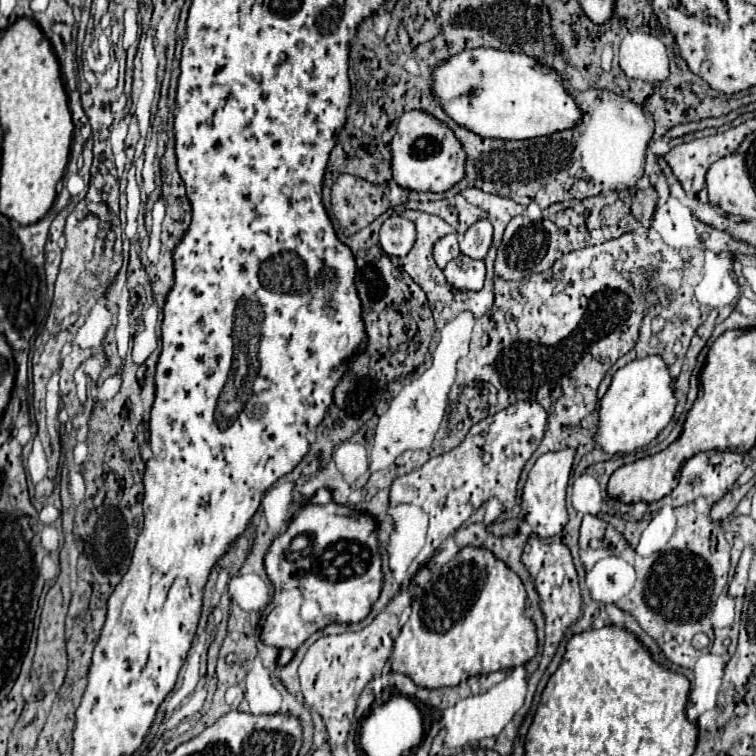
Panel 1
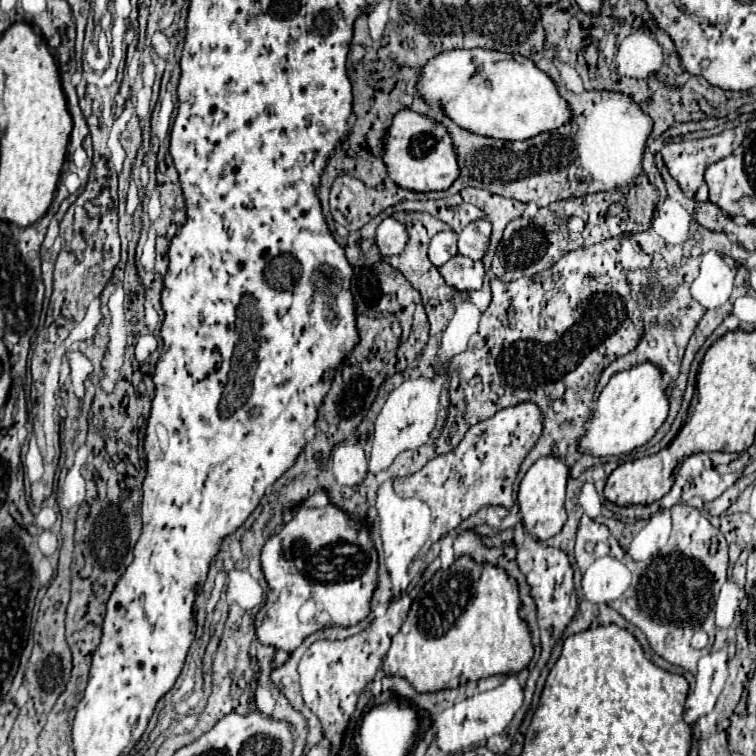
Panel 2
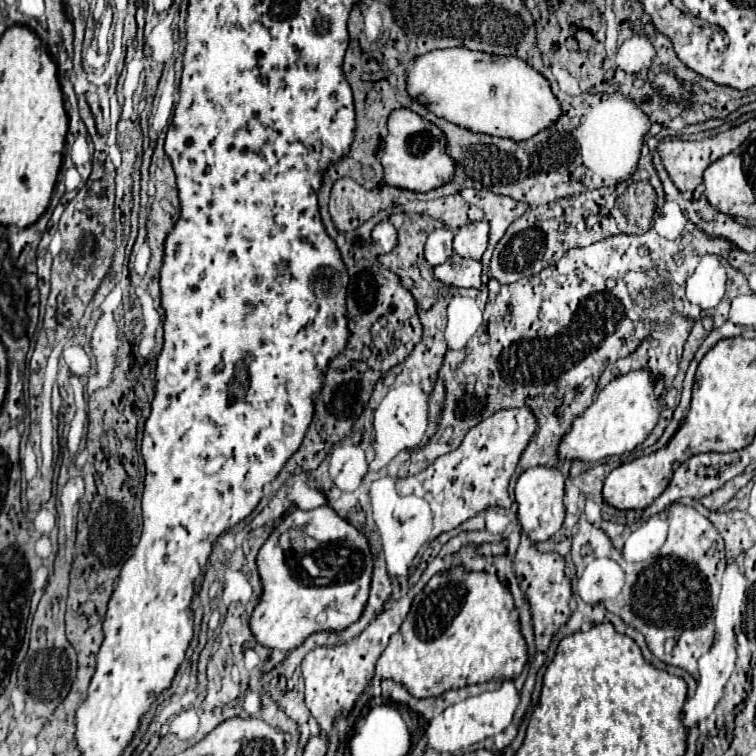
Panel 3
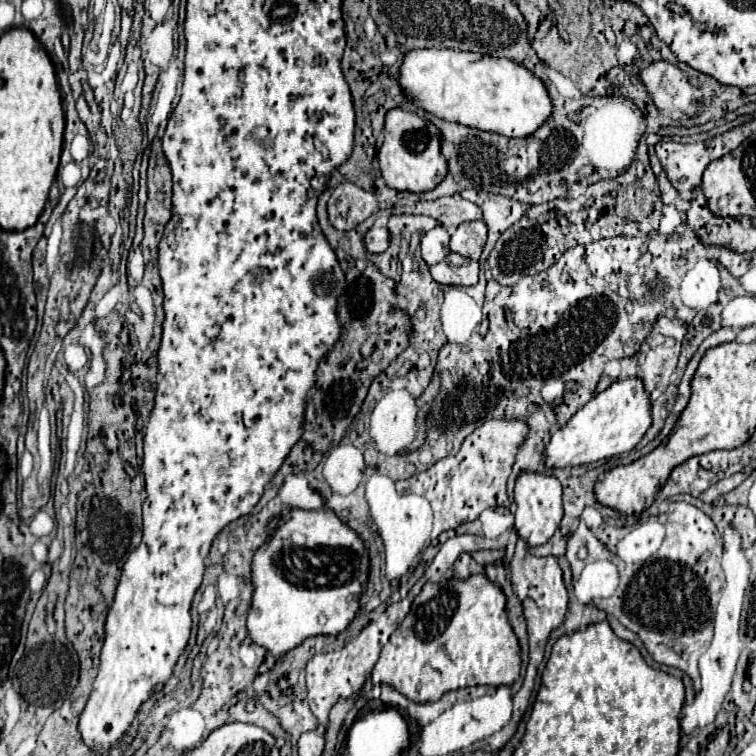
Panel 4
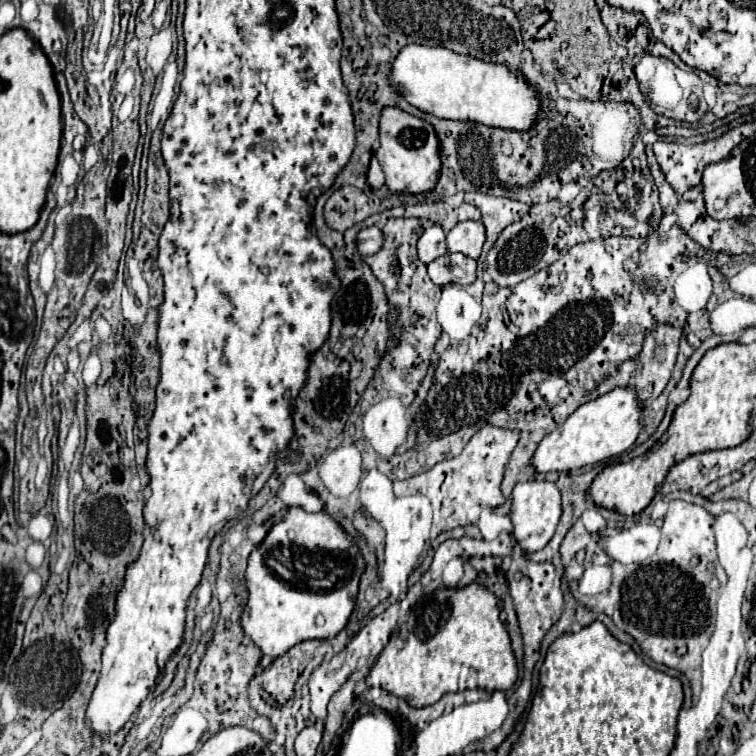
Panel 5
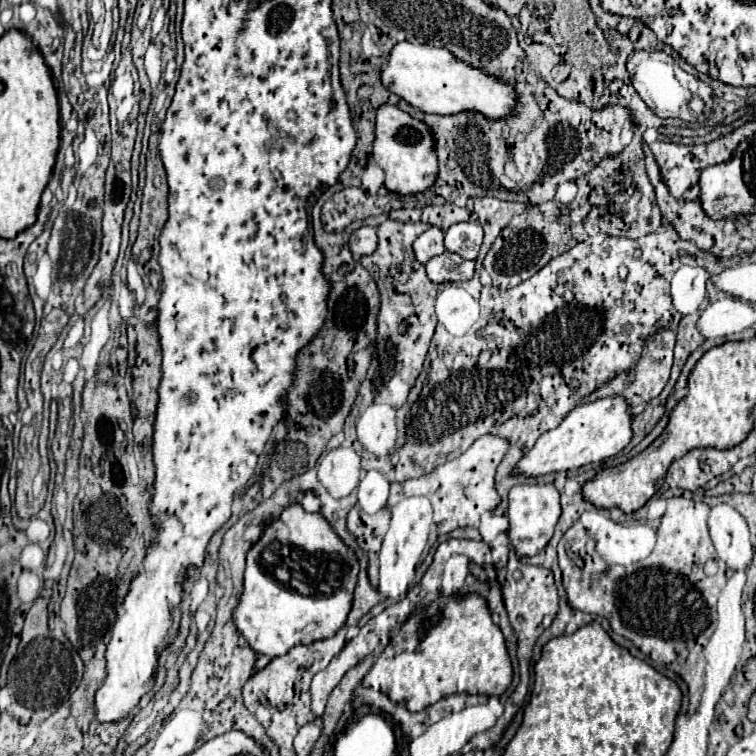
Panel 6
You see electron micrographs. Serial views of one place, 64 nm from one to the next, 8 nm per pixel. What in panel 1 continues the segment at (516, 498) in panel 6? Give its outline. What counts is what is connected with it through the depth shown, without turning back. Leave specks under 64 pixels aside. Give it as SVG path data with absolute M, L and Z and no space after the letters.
M558 450L558 452L546 452L536 460L532 466L526 484L522 488L522 510L524 510L524 520L530 524L532 532L540 538L552 538L562 532L564 524L568 522L568 512L566 512L566 486L570 478L574 462L574 450Z

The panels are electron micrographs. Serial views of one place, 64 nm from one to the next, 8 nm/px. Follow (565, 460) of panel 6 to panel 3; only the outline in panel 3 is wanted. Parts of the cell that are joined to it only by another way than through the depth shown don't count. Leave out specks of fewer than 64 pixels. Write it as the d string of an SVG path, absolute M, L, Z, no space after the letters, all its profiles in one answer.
M628 372L618 376L598 392L594 402L580 416L574 418L572 428L560 438L558 458L570 462L596 462L606 456L630 452L652 432L658 414L660 402L654 396L654 380L650 372Z

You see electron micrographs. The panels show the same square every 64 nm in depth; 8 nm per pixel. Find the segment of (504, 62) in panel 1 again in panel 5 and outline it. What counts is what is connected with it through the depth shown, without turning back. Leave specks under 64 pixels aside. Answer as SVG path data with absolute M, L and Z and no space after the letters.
M406 44L400 48L398 56L392 62L392 70L388 74L390 86L412 106L416 106L422 112L434 114L438 118L448 120L474 120L484 126L496 126L496 128L508 128L508 130L528 130L540 112L540 100L538 92L530 88L520 76L514 72L508 72L504 64L488 64L470 56L460 56L448 48L432 48L422 44Z

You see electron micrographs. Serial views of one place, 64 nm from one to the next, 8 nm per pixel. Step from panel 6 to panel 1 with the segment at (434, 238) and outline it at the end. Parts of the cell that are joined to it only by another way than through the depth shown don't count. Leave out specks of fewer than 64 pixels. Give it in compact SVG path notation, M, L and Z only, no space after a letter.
M446 234L446 236L438 238L436 244L434 244L434 250L432 250L432 256L434 256L434 262L436 262L438 268L444 268L450 260L460 256L458 236L456 234Z

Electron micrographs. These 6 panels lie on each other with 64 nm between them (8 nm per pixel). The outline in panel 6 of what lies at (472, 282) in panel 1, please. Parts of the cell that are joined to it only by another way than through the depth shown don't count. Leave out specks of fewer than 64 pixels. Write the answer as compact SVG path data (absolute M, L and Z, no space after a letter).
M444 252L434 256L426 264L426 274L434 284L442 282L462 282L474 276L474 262L456 256L454 252Z

